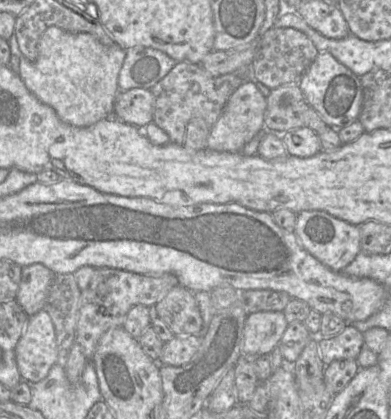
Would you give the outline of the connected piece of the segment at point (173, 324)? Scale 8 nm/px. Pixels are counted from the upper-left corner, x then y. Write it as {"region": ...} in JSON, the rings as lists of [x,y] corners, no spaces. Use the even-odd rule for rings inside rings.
{"region":[[[182,286],[172,288],[155,307],[158,317],[175,336],[199,335],[203,329],[194,293]]]}

